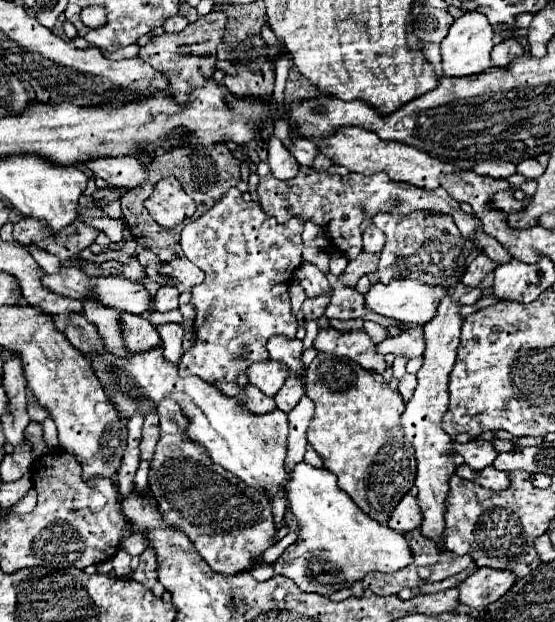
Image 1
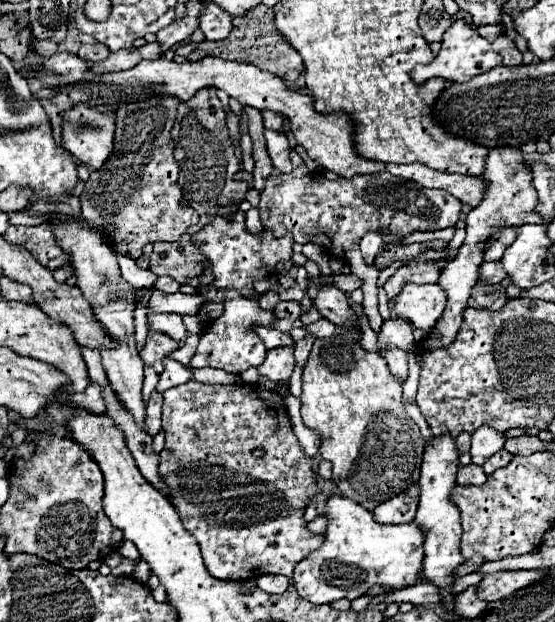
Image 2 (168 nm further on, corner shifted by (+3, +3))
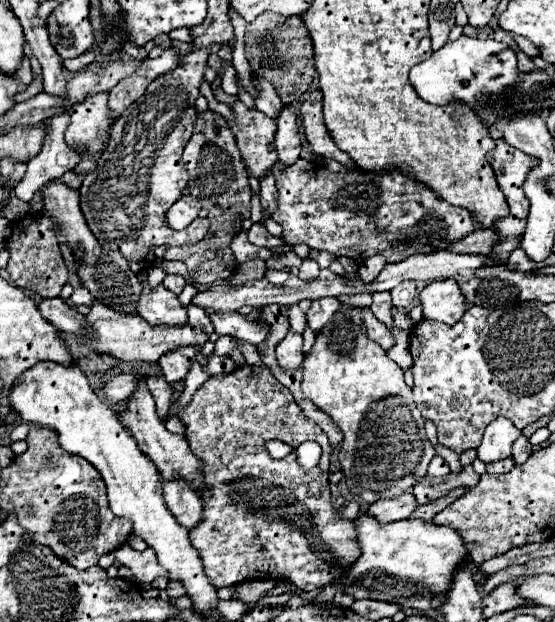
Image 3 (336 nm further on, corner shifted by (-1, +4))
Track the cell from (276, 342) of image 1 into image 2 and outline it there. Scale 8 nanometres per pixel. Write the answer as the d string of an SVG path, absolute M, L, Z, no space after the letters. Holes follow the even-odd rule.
M252 325L252 331L256 331L256 335L262 339L262 343L266 345L266 349L274 349L274 347L284 347L284 345L294 345L292 337L288 337L288 333L280 333L278 329L274 327L254 327Z

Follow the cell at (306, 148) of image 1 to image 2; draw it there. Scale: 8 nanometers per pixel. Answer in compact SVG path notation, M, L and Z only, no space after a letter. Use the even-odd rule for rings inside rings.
M264 109L262 111L262 117L264 117L264 127L266 129L274 129L274 131L282 131L284 129L284 119L282 119L280 113Z

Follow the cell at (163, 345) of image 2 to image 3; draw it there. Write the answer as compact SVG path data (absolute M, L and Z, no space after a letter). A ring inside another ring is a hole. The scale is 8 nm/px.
M176 348L172 352L168 352L168 356L162 356L158 360L162 374L166 378L168 384L176 384L180 380L184 380L190 364L194 362L194 348Z

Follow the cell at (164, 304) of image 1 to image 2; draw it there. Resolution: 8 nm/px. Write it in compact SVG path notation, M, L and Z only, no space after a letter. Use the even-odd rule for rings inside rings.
M166 275L164 277L156 277L154 287L160 289L160 291L164 291L164 293L176 293L180 289L180 285L172 277L166 277Z

